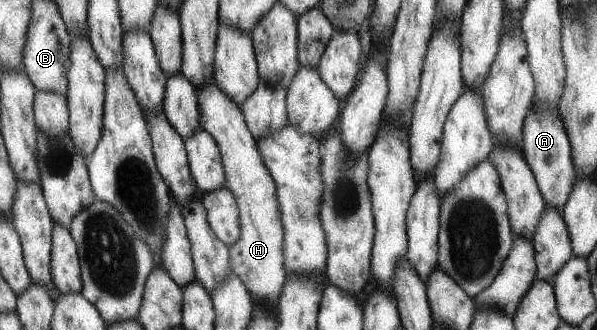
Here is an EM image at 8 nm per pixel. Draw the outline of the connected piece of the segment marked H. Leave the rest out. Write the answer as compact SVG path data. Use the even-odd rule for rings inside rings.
M212 80L196 91L199 126L217 143L225 185L233 194L238 208L239 240L228 246L231 271L247 288L252 304L277 310L277 298L285 282L283 270L283 226L279 222L276 188L267 168L261 162L255 139L245 124L240 106L223 94Z

